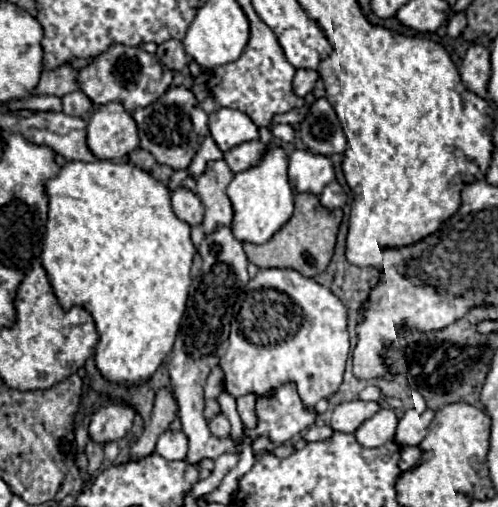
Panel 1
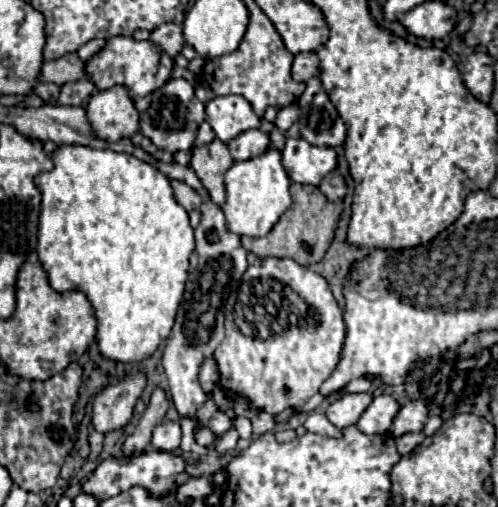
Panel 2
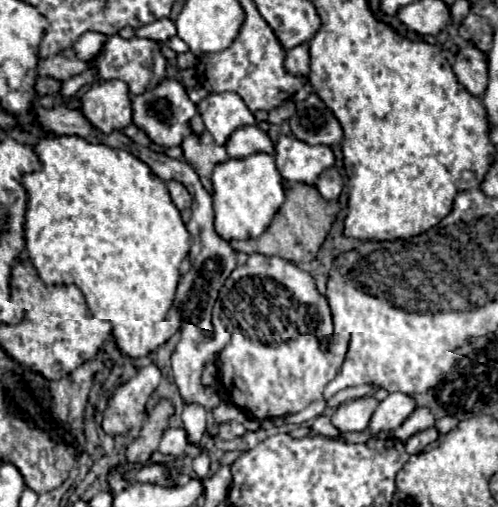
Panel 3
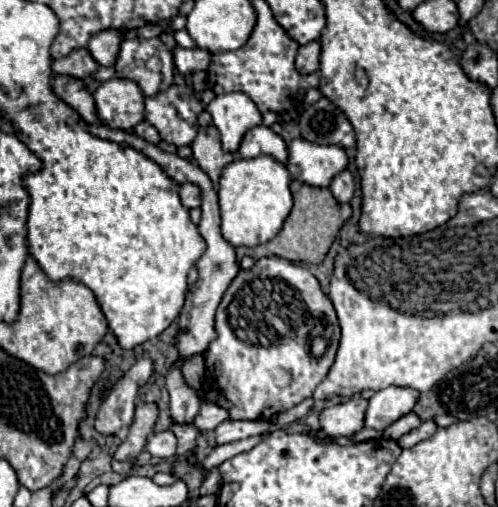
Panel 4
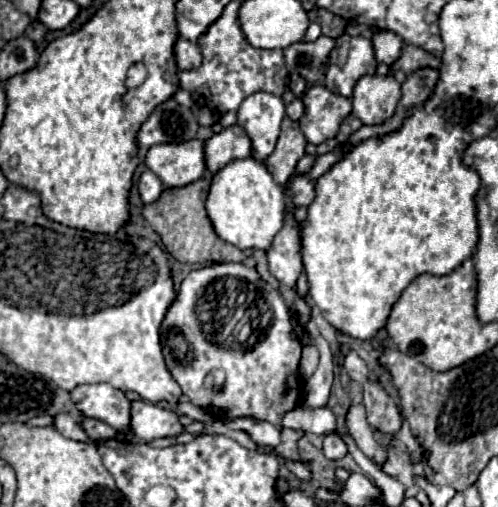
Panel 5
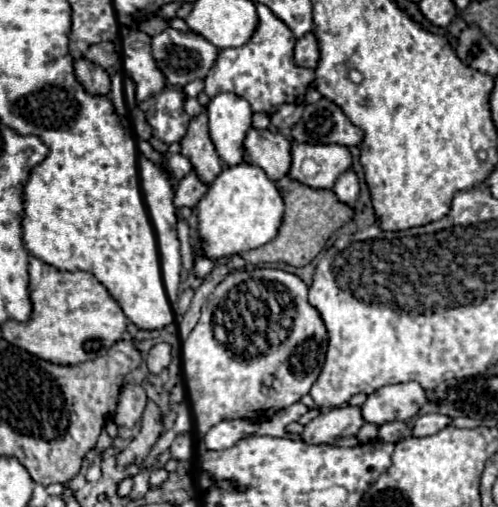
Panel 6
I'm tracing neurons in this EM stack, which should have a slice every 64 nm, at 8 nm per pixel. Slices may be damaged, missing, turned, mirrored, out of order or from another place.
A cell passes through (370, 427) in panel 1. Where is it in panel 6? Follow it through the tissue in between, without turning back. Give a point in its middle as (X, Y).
(393, 403)

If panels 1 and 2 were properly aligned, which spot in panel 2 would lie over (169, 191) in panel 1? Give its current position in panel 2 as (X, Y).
(166, 180)

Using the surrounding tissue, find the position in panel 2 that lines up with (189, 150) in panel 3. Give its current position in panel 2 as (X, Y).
(197, 152)

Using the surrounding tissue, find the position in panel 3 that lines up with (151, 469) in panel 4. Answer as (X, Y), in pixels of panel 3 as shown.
(159, 471)

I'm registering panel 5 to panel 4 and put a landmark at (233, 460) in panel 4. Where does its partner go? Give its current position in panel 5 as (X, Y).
(264, 460)

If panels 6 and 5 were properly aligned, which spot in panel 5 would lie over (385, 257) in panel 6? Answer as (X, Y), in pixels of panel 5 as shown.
(107, 256)

